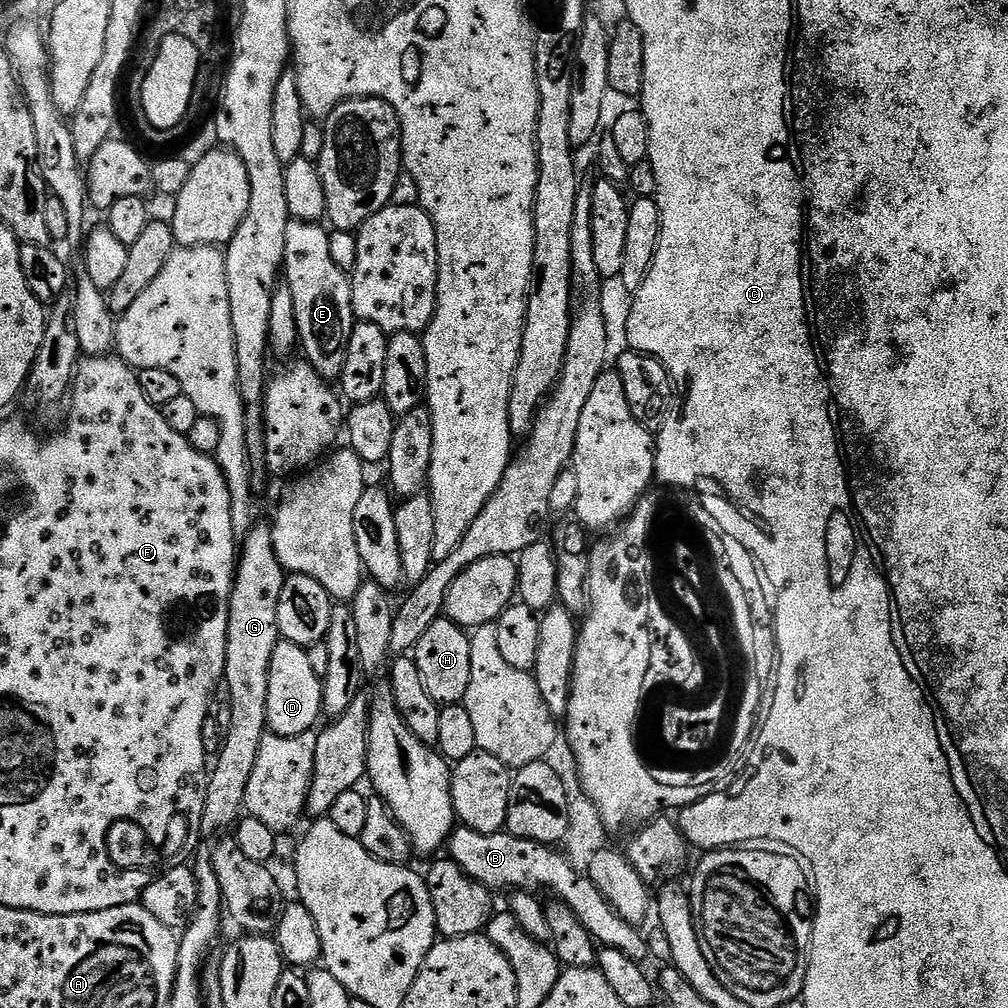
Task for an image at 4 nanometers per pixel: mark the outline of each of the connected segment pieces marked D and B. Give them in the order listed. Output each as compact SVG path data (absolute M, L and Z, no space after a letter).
M281 640L274 646L274 658L270 658L270 690L266 694L268 732L274 736L306 734L321 723L319 720L322 720L323 710L322 677L314 674L307 648L289 640Z
M463 826L453 831L446 845L447 855L451 860L479 884L493 890L512 887L512 890L523 890L533 894L549 892L560 899L557 901L563 907L575 914L582 926L586 926L597 945L622 950L626 958L643 961L648 956L648 947L639 927L619 916L614 906L610 906L610 902L602 898L598 886L590 882L587 874L576 870L561 851L556 851L558 850L555 847L511 836L506 830L494 834L478 834Z

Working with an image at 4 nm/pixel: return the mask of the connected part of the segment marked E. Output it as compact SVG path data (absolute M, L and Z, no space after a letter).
M289 219L282 276L288 279L285 281L290 294L294 294L294 314L298 318L303 359L323 380L339 381L354 323L352 281L349 273L338 270L334 258L330 258L330 232L323 223Z

